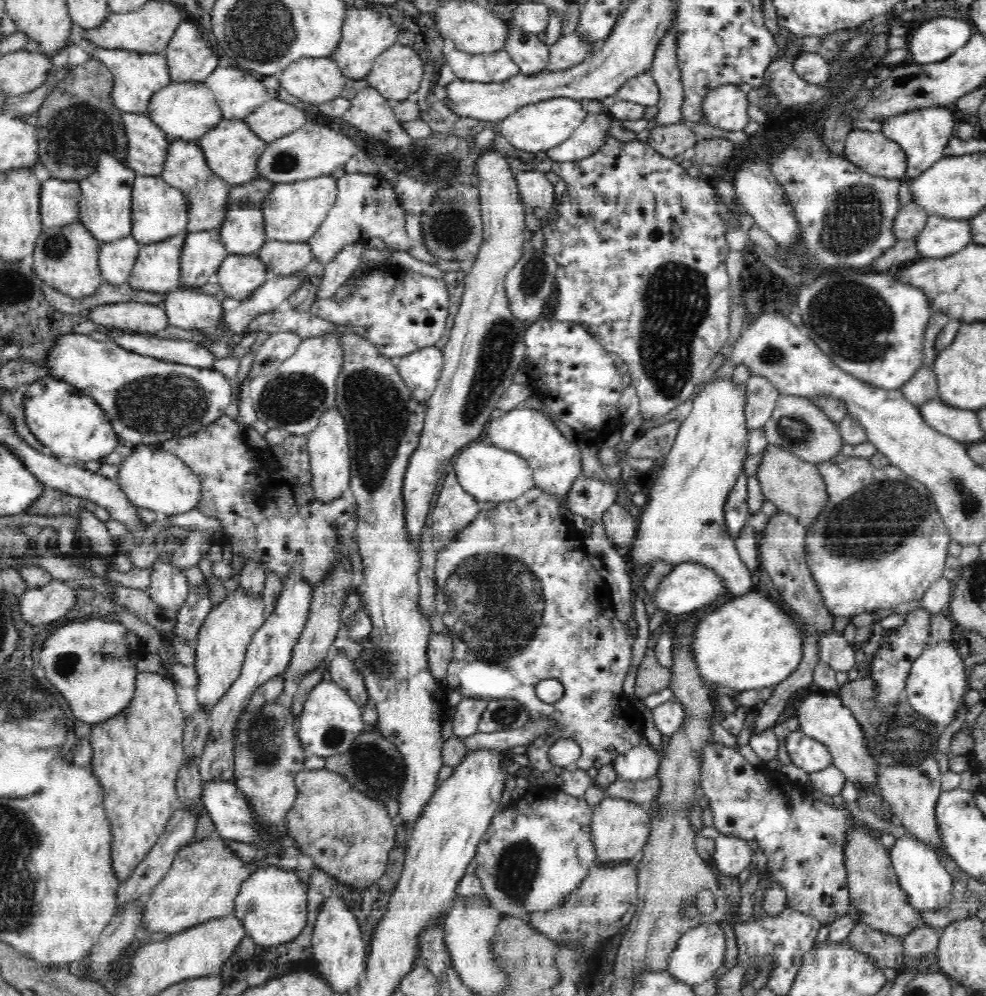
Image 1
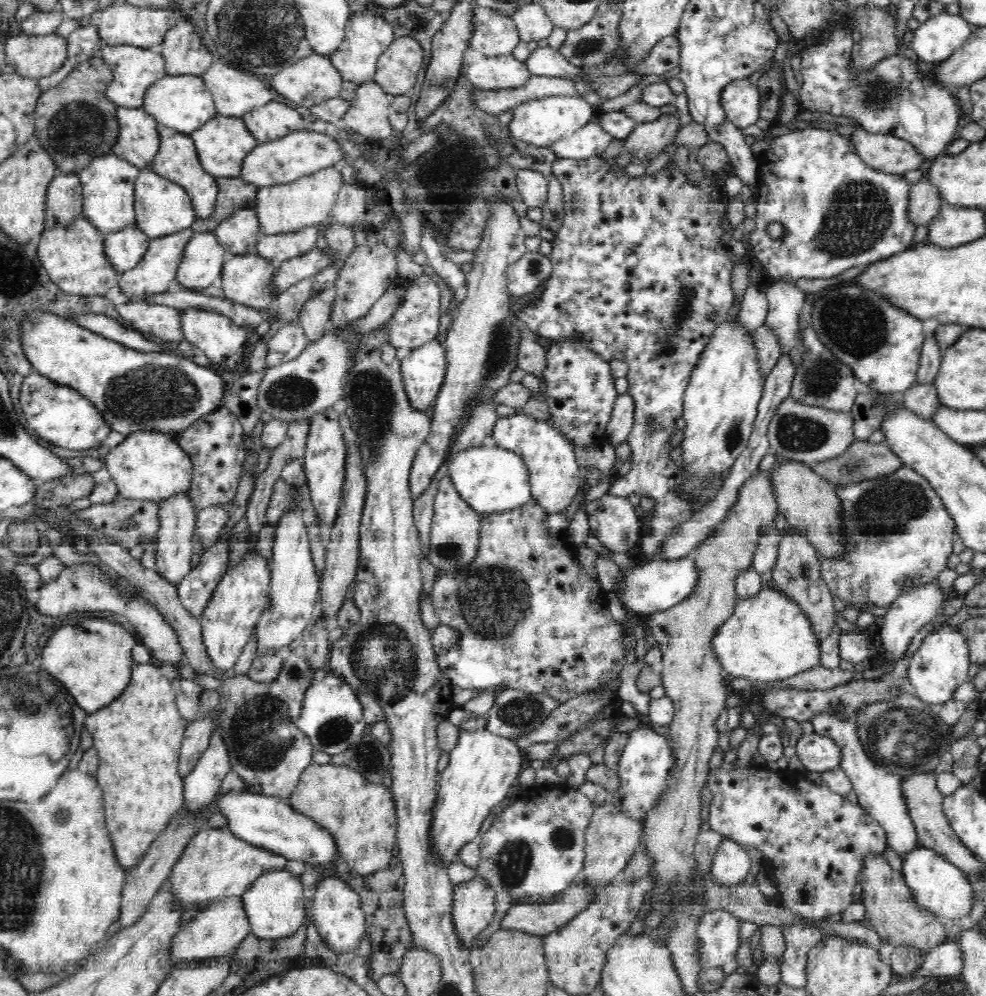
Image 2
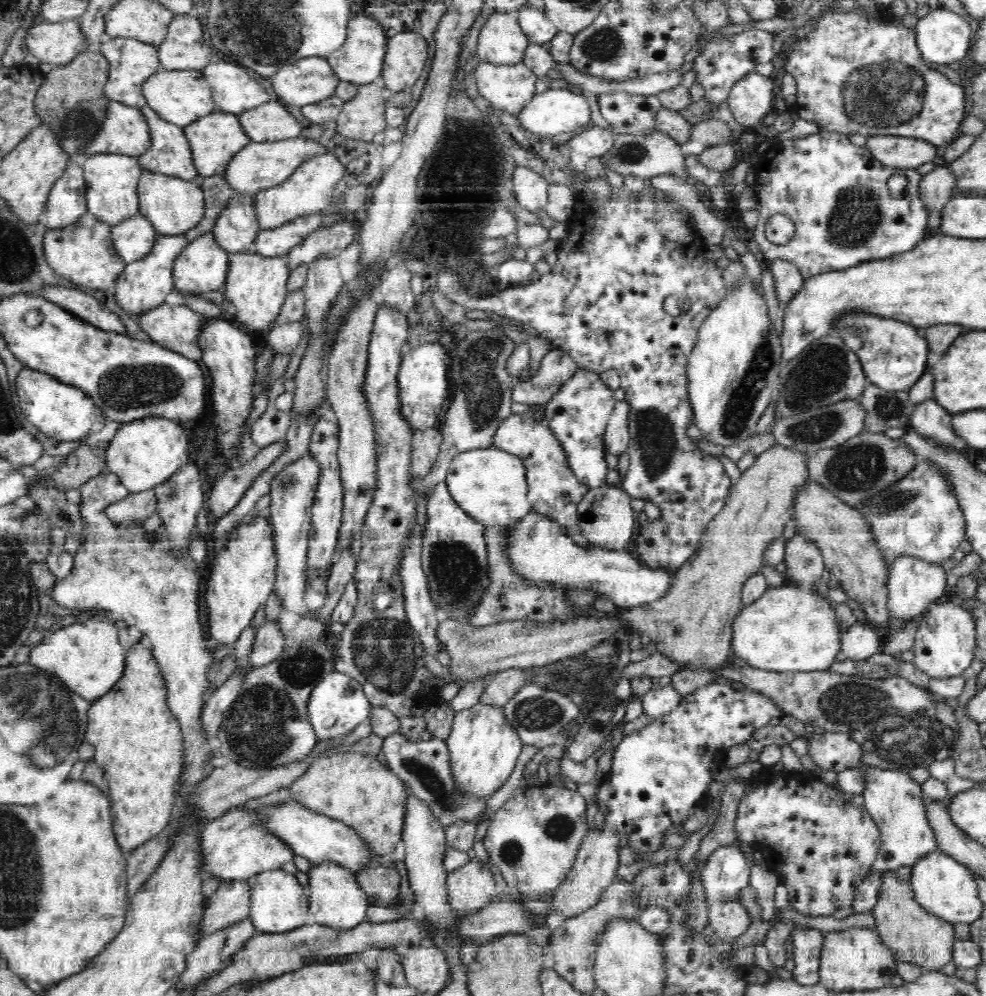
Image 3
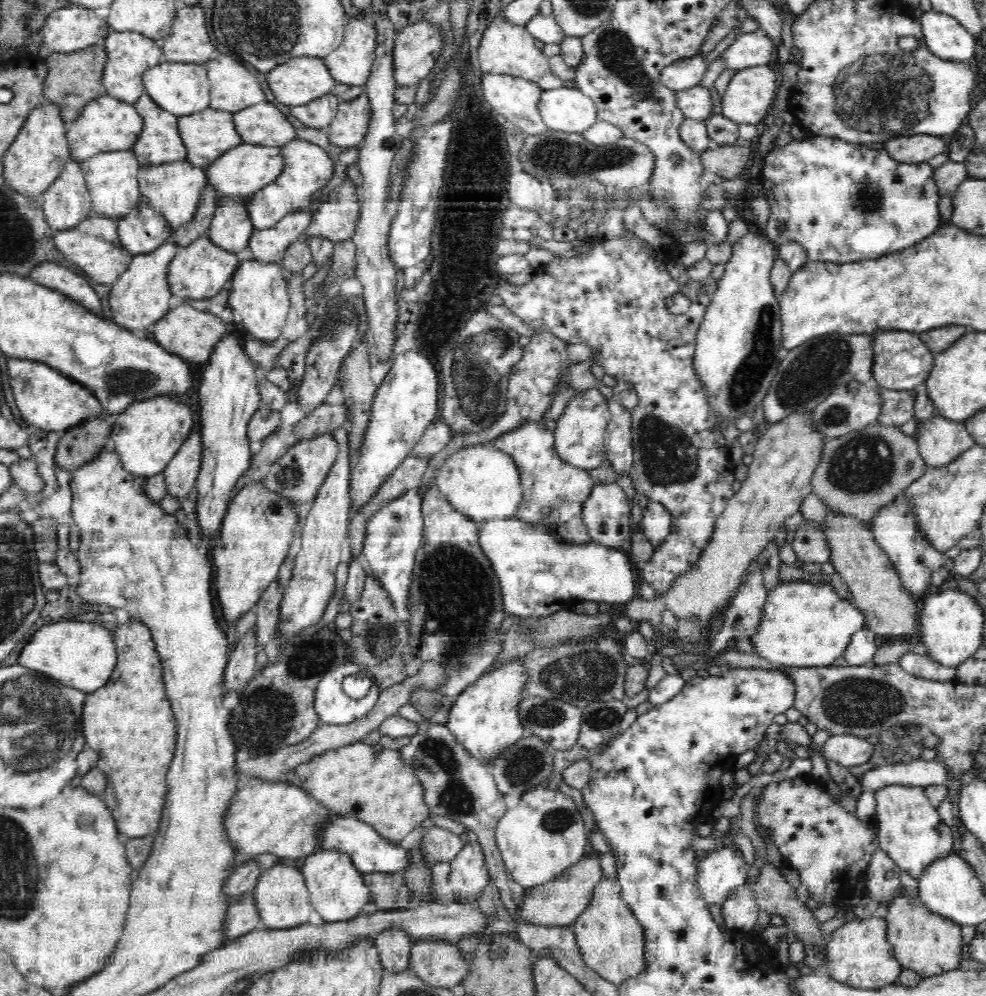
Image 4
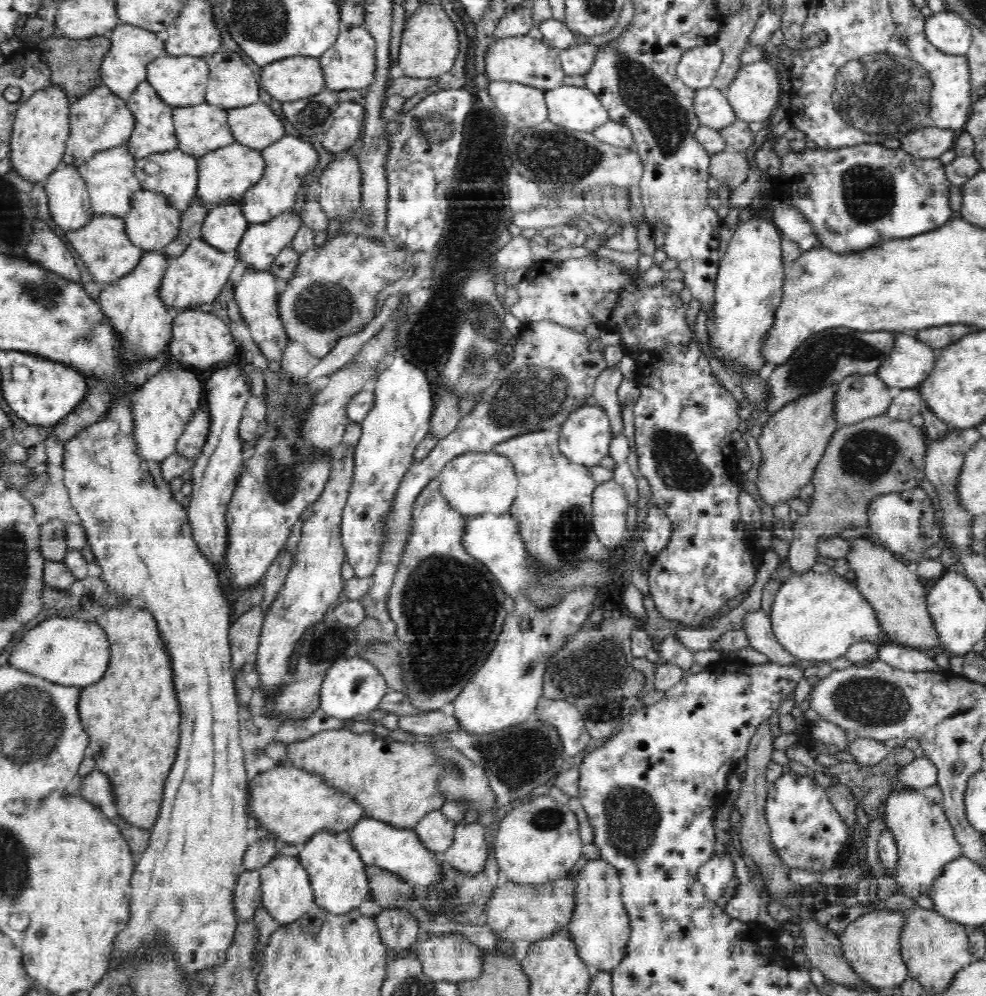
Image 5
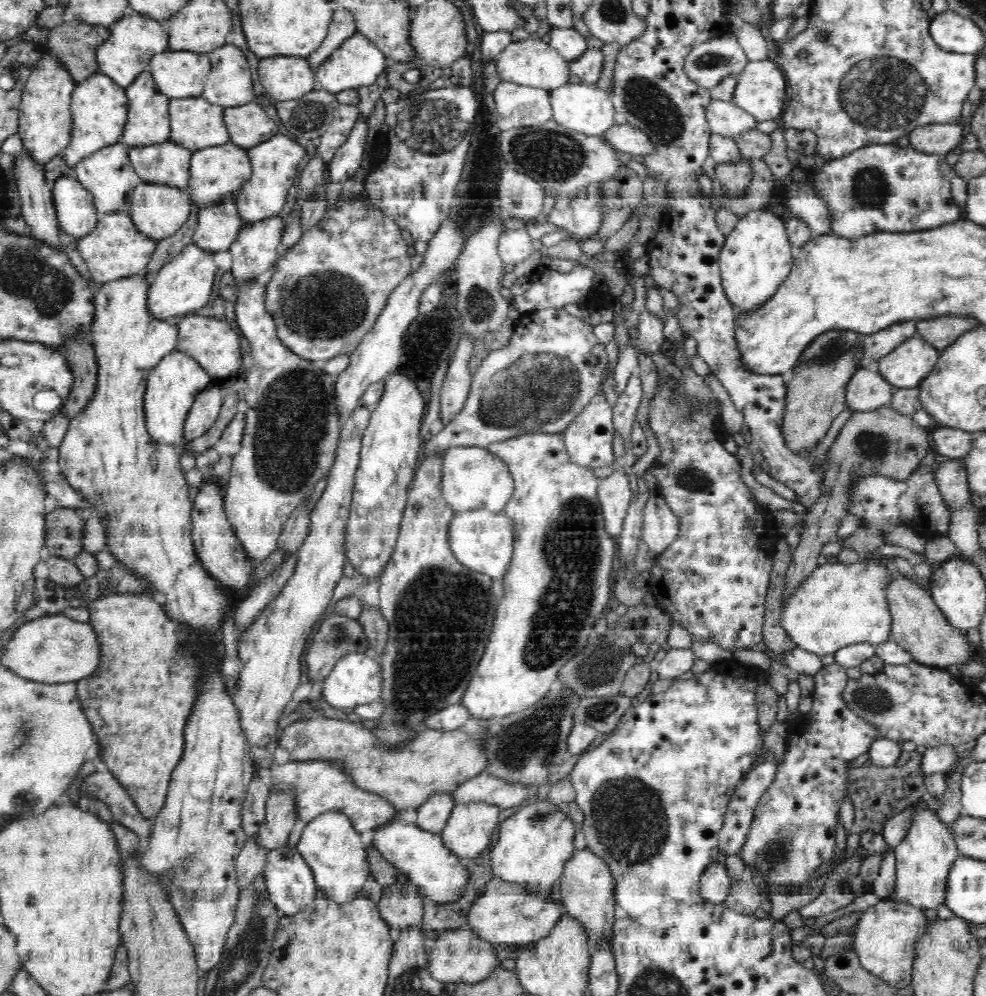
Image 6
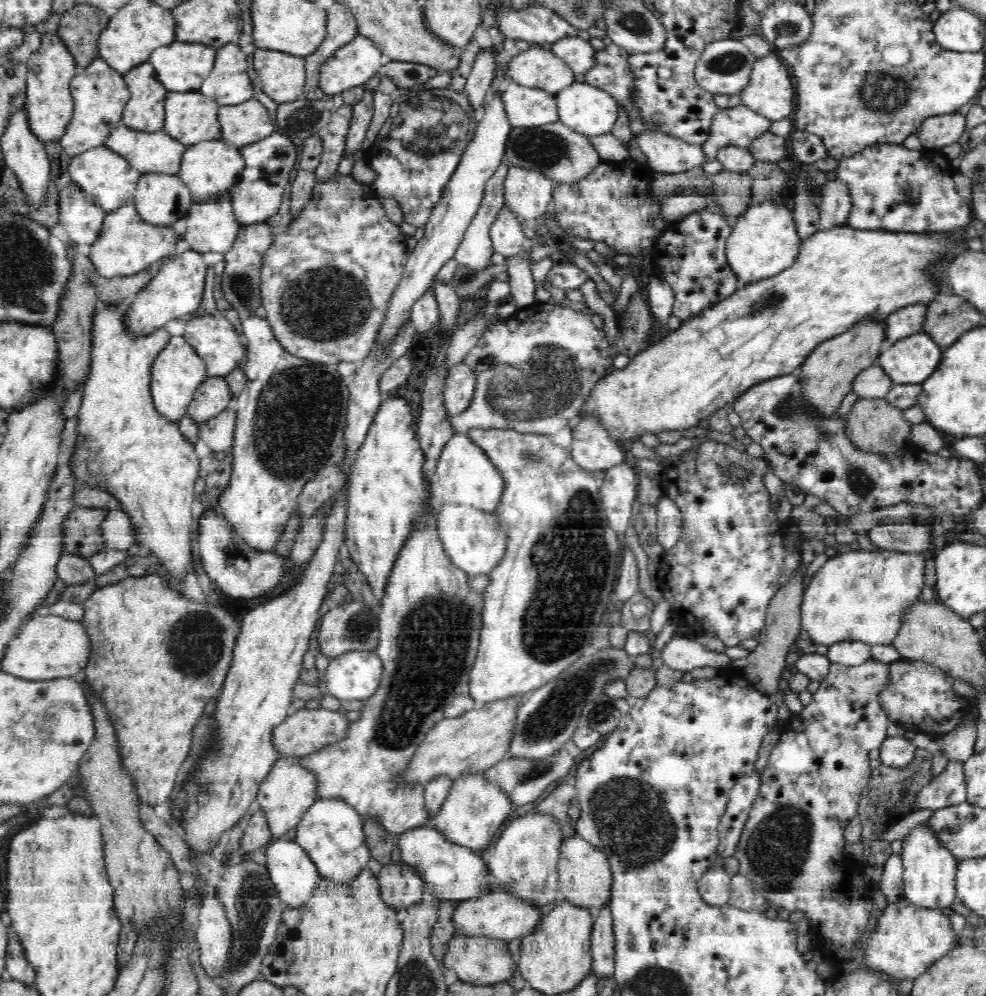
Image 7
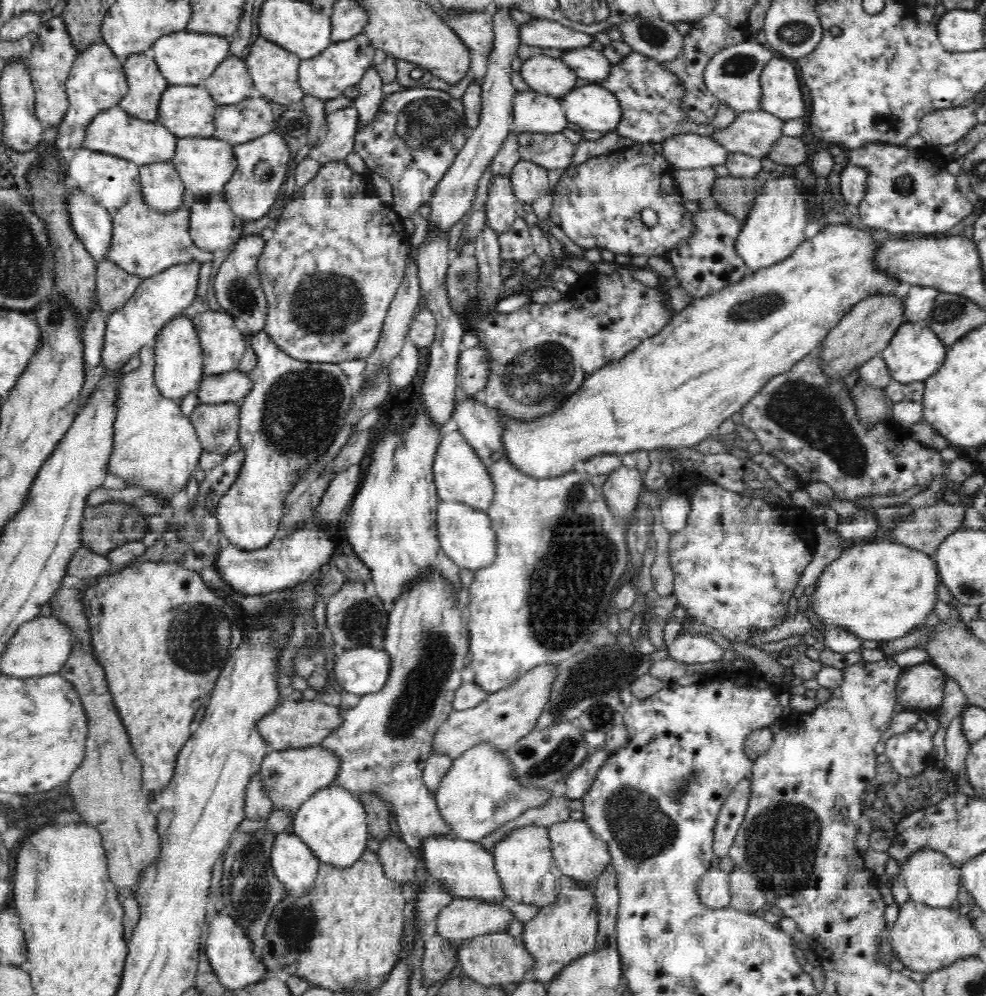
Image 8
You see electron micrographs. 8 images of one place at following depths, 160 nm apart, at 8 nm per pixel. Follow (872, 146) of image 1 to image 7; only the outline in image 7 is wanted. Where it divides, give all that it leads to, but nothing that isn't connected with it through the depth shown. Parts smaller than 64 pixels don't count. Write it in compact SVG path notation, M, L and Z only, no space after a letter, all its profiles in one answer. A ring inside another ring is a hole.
M957 111L926 118L917 133L924 150L940 151L944 146L958 143L965 126L966 115Z

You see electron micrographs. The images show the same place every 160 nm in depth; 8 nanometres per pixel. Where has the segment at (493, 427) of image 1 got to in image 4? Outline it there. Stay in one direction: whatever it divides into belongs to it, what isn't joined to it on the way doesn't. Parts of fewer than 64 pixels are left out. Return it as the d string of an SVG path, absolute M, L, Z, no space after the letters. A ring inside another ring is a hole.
M542 423L524 425L492 443L496 449L508 453L518 467L522 485L522 502L515 517L543 526L559 544L582 545L592 542L583 522L582 511L594 482L587 470L562 460L555 449L555 437Z

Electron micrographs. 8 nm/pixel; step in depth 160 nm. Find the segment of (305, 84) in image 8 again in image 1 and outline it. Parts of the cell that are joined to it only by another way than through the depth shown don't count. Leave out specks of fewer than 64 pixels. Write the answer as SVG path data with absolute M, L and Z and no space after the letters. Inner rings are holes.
M350 8L343 22L341 41L330 57L336 61L346 78L366 79L373 69L376 57L398 43L397 34L398 29L388 18L388 14L380 14L370 8L360 8L360 10Z

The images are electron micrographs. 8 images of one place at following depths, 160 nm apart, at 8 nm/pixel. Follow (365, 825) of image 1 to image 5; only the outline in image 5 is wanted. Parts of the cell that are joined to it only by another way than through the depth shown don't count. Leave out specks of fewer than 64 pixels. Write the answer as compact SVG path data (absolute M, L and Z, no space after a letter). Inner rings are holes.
M345 728L320 731L305 741L291 743L286 748L288 764L302 771L319 772L325 782L333 784L338 791L357 800L365 808L366 816L388 822L394 827L415 828L419 820L434 810L440 810L446 802L438 791L438 778L442 776L444 767L438 765L433 748L422 743L421 739L412 744L400 743L388 736L379 737L372 731L354 732Z

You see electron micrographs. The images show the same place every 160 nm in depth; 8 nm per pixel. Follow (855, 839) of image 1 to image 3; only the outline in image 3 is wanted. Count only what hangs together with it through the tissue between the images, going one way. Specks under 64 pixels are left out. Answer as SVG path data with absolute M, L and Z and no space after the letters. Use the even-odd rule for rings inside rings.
M884 872L878 902L870 911L881 941L891 949L896 960L914 963L924 972L940 970L952 962L954 937L953 923L926 911L915 900L910 881L902 880L895 872Z

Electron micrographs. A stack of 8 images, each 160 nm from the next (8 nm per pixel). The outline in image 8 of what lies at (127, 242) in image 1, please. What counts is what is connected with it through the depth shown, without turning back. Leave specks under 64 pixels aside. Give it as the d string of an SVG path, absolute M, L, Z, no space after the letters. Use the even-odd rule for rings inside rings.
M172 161L142 165L139 177L141 194L153 210L174 211L184 205L184 185Z

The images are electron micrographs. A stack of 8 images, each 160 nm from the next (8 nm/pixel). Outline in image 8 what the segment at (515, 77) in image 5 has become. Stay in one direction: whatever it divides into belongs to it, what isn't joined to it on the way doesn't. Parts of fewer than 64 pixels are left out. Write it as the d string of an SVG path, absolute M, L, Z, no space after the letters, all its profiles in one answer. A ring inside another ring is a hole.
M543 54L523 60L519 73L532 91L556 98L564 97L578 82L578 75L561 57Z

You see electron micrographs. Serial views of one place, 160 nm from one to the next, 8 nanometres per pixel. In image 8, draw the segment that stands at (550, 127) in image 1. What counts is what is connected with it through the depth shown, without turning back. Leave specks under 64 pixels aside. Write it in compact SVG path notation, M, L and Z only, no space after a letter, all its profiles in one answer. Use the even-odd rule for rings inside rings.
M596 83L574 88L560 101L567 121L582 130L606 133L616 130L621 121L623 107L617 96Z

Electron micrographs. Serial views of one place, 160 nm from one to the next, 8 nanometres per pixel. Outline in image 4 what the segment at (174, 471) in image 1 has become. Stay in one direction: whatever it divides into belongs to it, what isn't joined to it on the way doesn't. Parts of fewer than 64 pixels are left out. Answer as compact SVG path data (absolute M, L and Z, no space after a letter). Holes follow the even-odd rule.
M159 393L151 398L131 403L122 414L119 414L109 440L111 446L120 453L121 462L133 474L148 477L160 474L180 450L183 440L186 440L194 430L195 420L190 406L176 402L172 397L180 399L180 396Z

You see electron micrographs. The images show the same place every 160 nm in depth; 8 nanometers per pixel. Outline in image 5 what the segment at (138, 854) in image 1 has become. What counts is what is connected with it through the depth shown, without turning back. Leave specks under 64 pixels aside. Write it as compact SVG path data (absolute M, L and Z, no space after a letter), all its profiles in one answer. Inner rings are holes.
M108 608L108 612L96 621L106 633L110 643L110 664L106 676L90 686L82 687L79 694L78 710L82 726L90 739L90 750L86 750L86 758L96 760L96 768L104 772L114 788L114 801L118 815L135 827L150 830L154 827L161 810L166 778L175 762L178 736L180 736L181 707L174 682L172 682L172 657L164 637L157 626L152 611L144 608Z

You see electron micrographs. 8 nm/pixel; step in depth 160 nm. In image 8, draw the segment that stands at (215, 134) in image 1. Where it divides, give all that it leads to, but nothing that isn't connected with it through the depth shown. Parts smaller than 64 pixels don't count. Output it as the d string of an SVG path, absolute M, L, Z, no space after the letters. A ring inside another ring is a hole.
M169 84L158 106L156 122L165 126L178 138L191 135L215 136L217 102L209 91L199 86Z

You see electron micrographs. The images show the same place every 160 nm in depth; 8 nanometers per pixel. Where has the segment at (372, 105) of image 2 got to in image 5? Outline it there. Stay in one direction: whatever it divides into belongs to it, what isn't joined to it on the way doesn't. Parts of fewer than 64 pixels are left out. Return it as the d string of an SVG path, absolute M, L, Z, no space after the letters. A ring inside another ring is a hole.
M341 101L340 106L335 110L332 126L321 137L322 148L328 153L346 152L360 138L364 121L363 103Z

